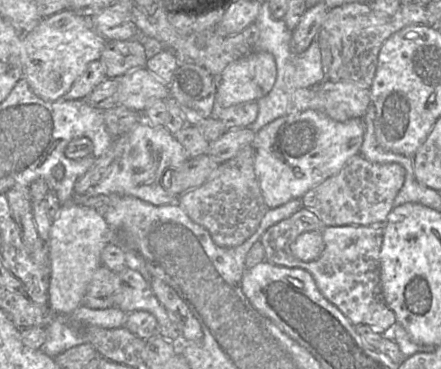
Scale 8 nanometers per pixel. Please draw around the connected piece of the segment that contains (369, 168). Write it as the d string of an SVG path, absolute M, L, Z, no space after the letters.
M359 153L337 174L309 189L300 200L327 226L383 225L404 179L404 168L400 164L371 162Z

